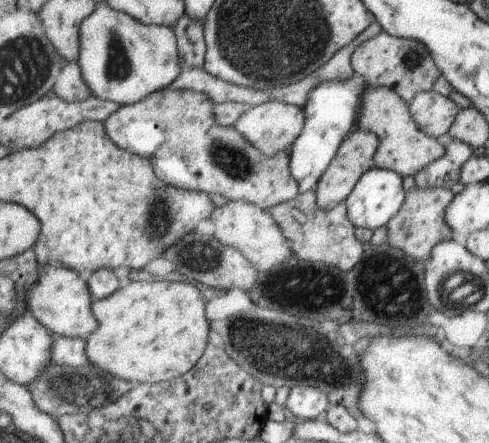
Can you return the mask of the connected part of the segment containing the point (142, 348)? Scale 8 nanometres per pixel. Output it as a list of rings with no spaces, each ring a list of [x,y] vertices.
[[[132,281],[120,287],[116,292],[103,299],[95,299],[93,313],[98,326],[86,339],[85,353],[92,369],[101,369],[115,378],[130,381],[132,384],[161,383],[171,381],[190,372],[206,352],[210,338],[210,321],[206,318],[206,300],[208,292],[198,290],[196,286],[178,281],[151,282]]]

